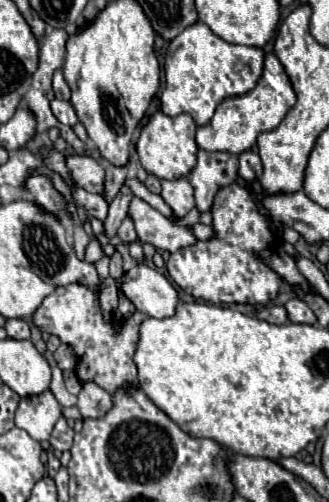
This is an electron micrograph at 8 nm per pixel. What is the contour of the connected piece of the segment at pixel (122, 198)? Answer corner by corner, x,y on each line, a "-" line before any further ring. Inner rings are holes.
121,187
121,191
117,193
117,197
111,201
109,205
109,213
103,221
103,227
105,227
105,237
111,239
117,235
117,229
121,225
121,221
127,217
127,209
129,209
129,201
131,201
133,193
127,189
127,187

